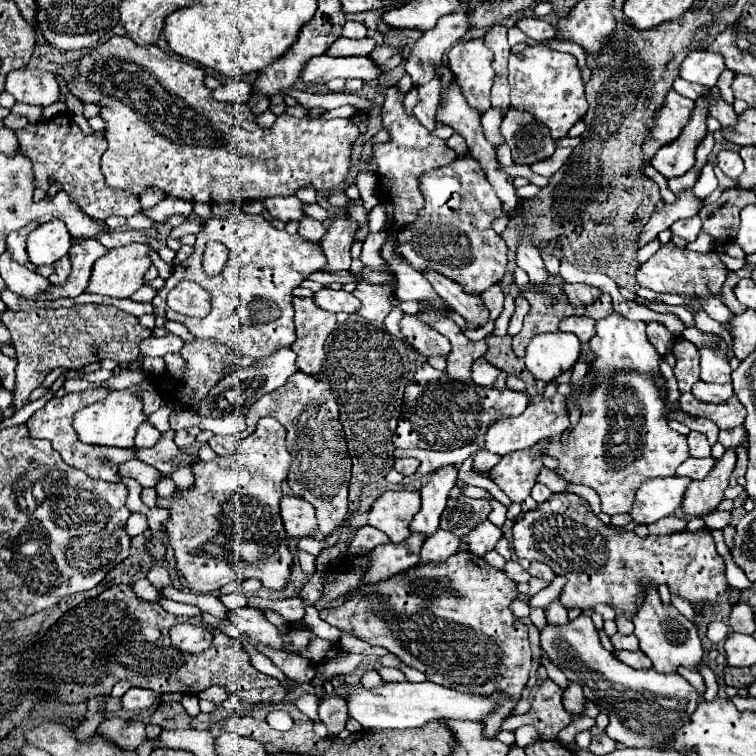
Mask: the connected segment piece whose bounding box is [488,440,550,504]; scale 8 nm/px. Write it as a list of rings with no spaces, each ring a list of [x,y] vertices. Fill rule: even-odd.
[[[542,440],[530,448],[502,456],[500,462],[488,472],[488,478],[496,482],[512,502],[524,502],[530,496],[540,470],[544,468],[542,456],[546,456],[548,446],[550,440]]]

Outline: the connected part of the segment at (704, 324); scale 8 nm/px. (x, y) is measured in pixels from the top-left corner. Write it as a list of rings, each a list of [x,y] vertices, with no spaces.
[[[701,311],[701,312],[692,312],[694,321],[695,321],[695,326],[704,331],[704,332],[712,332],[714,334],[718,334],[719,336],[723,337],[725,342],[727,343],[728,346],[728,357],[732,358],[734,357],[734,352],[732,349],[732,342],[733,339],[729,332],[724,328],[723,324],[716,322],[712,318],[706,314],[706,312]]]

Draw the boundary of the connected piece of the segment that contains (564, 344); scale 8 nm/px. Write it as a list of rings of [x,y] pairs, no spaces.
[[[556,332],[542,334],[530,340],[526,346],[526,368],[534,374],[536,380],[554,380],[562,372],[570,370],[580,354],[580,340],[574,334]]]

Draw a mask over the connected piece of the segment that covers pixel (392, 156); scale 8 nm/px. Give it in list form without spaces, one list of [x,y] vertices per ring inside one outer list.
[[[398,88],[386,90],[386,100],[382,106],[382,118],[384,118],[384,128],[388,128],[388,132],[390,132],[390,140],[384,144],[372,146],[372,150],[374,150],[372,160],[378,166],[378,172],[376,172],[378,174],[378,198],[386,206],[388,222],[386,222],[386,228],[382,232],[366,236],[360,260],[366,268],[378,270],[378,272],[386,270],[384,268],[386,262],[380,256],[380,246],[386,240],[386,230],[402,228],[410,222],[416,222],[420,216],[420,210],[424,206],[424,196],[420,192],[420,176],[428,170],[450,166],[458,158],[456,152],[446,146],[444,140],[430,136],[430,132],[416,118],[412,118],[404,112],[402,100],[404,100],[404,96],[398,92]]]

